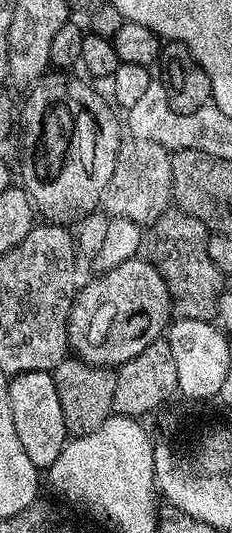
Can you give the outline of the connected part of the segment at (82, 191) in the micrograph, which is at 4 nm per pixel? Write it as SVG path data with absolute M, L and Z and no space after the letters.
M47 72L29 87L30 95L26 98L26 103L21 103L20 117L17 119L16 126L22 130L22 179L21 185L24 187L27 194L30 195L30 201L34 203L39 211L42 210L47 214L47 219L50 220L66 220L62 218L73 218L78 220L83 215L89 214L91 211L97 211L100 206L102 191L106 189L108 180L112 180L112 172L116 168L116 160L118 159L118 148L120 145L120 137L118 138L118 126L120 130L120 122L114 119L114 114L110 111L111 103L101 98L92 87L89 86L89 81L81 82L78 78L69 78L69 73L66 72Z

